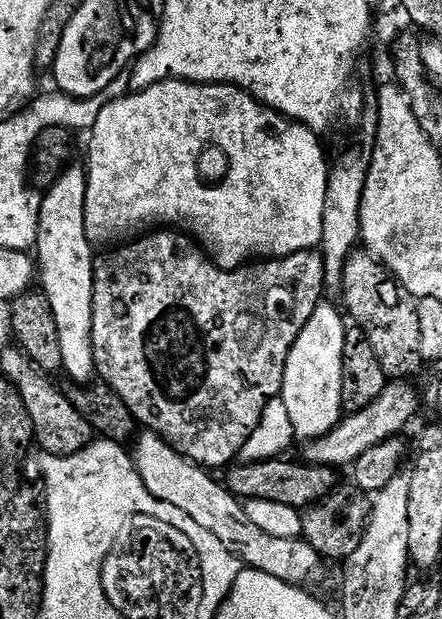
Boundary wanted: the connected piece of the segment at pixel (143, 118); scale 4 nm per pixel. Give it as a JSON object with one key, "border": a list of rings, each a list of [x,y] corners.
{"border":[[[175,78],[164,80],[160,84],[152,84],[152,88],[144,88],[137,92],[129,92],[115,102],[108,104],[106,108],[97,117],[96,124],[89,131],[90,136],[90,166],[88,165],[87,173],[87,202],[86,202],[86,238],[93,243],[95,247],[109,247],[111,244],[126,244],[131,240],[137,239],[139,236],[145,235],[147,232],[153,231],[155,228],[177,228],[179,231],[185,232],[191,239],[196,240],[197,245],[208,255],[211,262],[222,270],[236,270],[247,264],[253,263],[255,260],[269,260],[271,258],[287,258],[289,254],[296,252],[304,252],[305,250],[313,250],[321,247],[322,229],[324,228],[324,196],[328,188],[328,176],[330,175],[330,166],[328,158],[326,162],[326,154],[322,151],[323,139],[315,134],[313,130],[309,130],[306,126],[301,126],[299,122],[294,122],[290,118],[284,117],[283,114],[277,114],[275,110],[269,110],[267,106],[249,94],[246,90],[242,90],[238,86],[225,86],[219,82],[181,82]]]}

